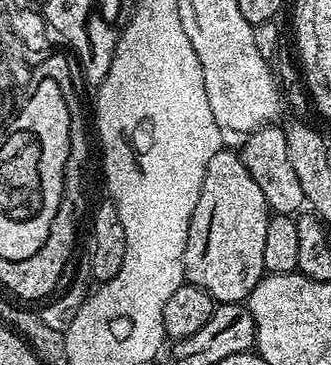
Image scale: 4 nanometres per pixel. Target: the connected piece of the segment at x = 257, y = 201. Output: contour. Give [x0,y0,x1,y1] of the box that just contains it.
[183,147,269,303]

